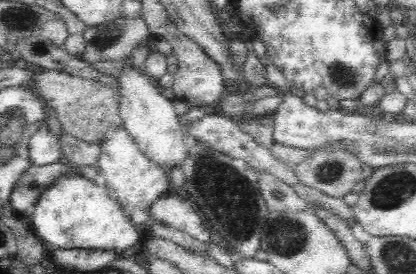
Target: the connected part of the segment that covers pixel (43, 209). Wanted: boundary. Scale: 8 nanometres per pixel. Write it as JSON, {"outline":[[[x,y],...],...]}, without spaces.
{"outline":[[[64,175],[53,182],[39,196],[30,222],[35,236],[47,250],[90,249],[110,250],[119,254],[138,244],[140,234],[132,224],[128,212],[106,186],[98,186],[94,180],[80,175]]]}

